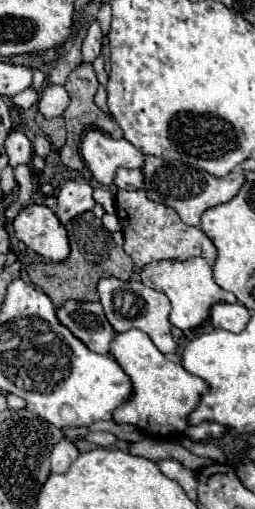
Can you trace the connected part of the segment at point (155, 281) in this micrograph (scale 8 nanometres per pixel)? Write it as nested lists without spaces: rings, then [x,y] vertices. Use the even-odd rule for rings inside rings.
[[[186,258],[186,260],[158,260],[150,262],[142,268],[136,268],[140,274],[140,280],[144,286],[150,286],[154,290],[160,290],[168,296],[172,304],[170,312],[170,322],[180,330],[194,330],[208,318],[212,304],[218,302],[228,302],[234,304],[236,296],[232,292],[222,290],[214,278],[212,278],[212,266],[204,258]]]

